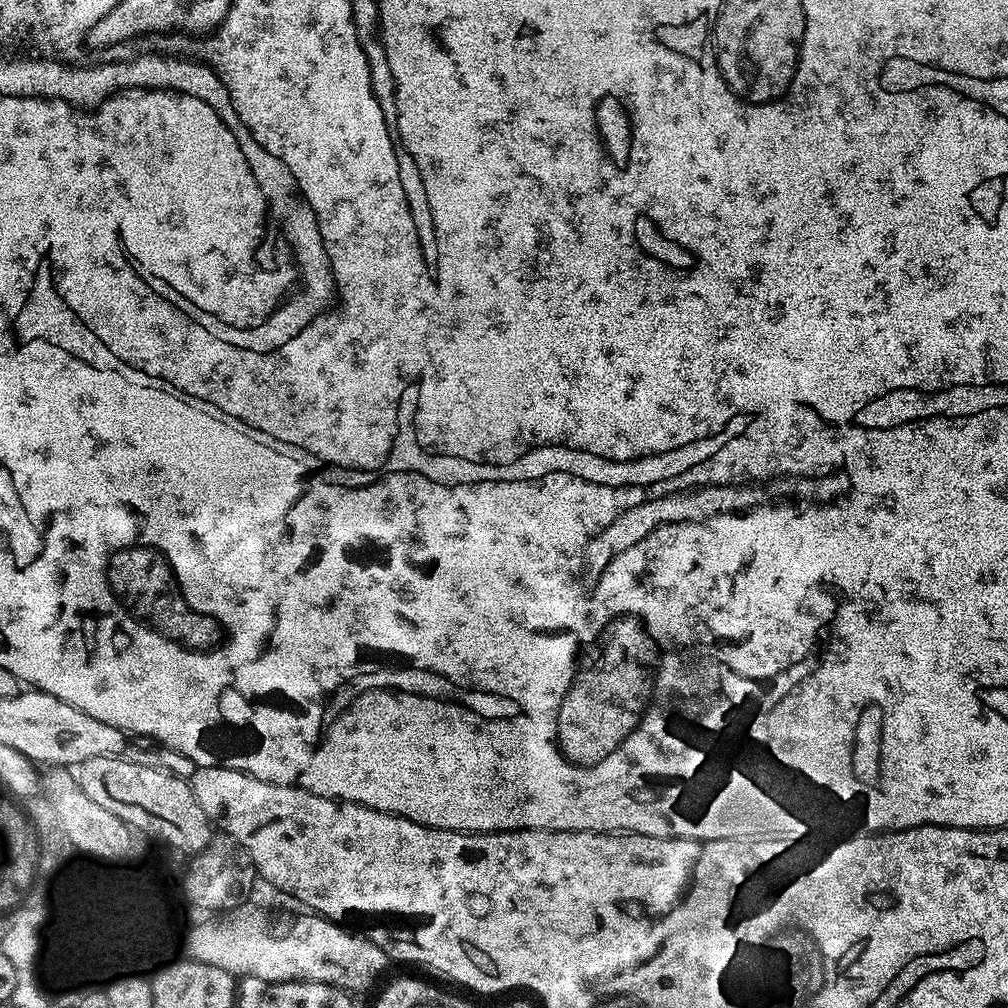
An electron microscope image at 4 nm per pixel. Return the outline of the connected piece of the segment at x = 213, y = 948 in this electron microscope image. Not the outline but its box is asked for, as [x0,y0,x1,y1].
[187,906,390,993]

